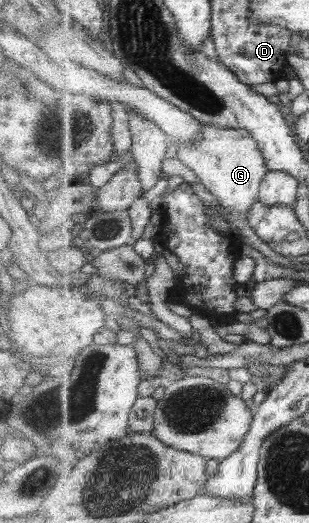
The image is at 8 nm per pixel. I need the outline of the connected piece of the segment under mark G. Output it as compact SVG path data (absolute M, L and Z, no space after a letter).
M202 126L202 140L196 144L178 145L177 158L188 166L200 178L200 183L210 194L214 195L216 202L221 204L226 211L245 213L252 205L259 201L259 194L266 174L269 172L266 160L258 148L258 142L250 136L248 130L236 128L218 128L218 126Z

